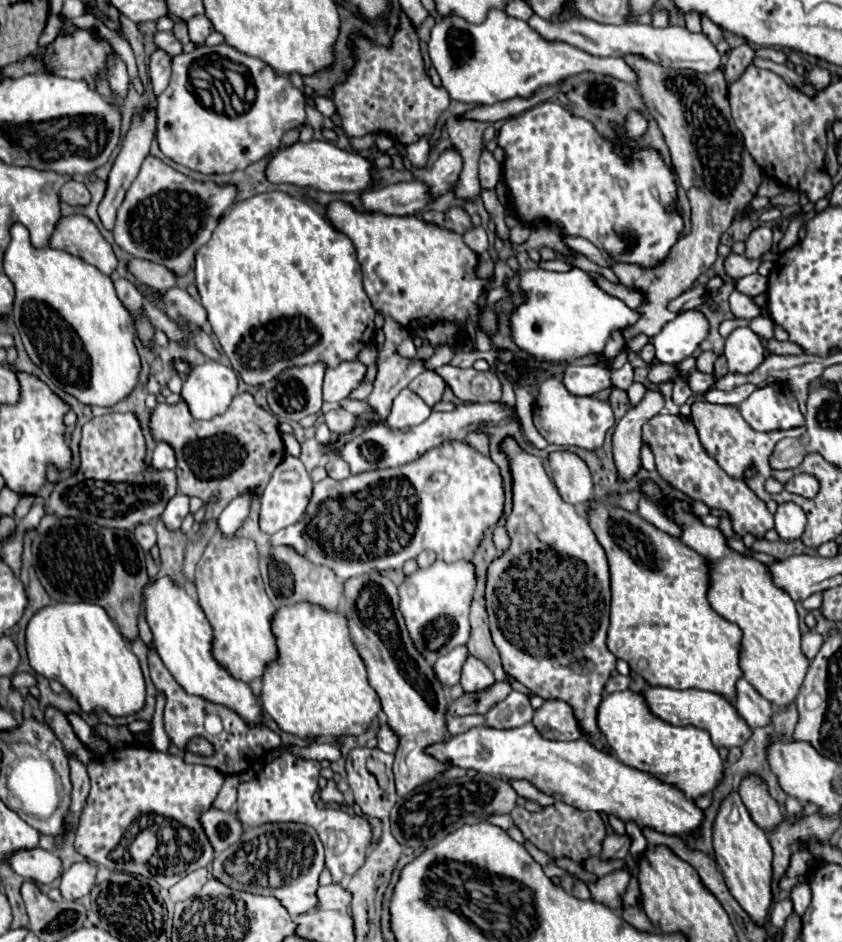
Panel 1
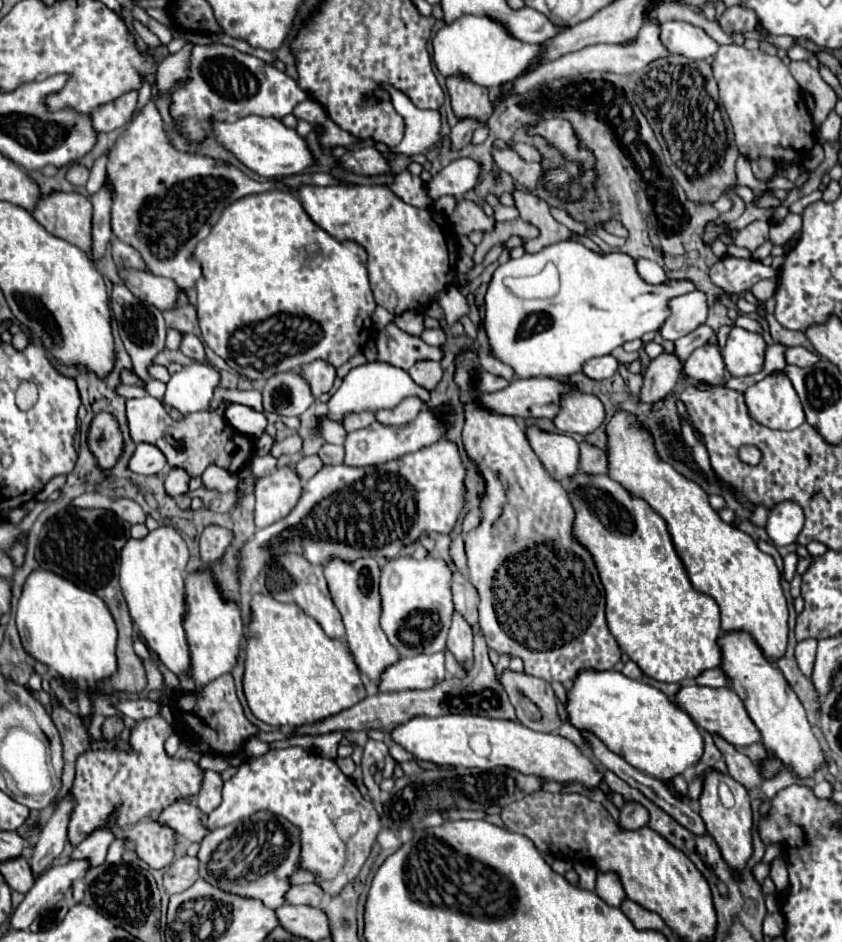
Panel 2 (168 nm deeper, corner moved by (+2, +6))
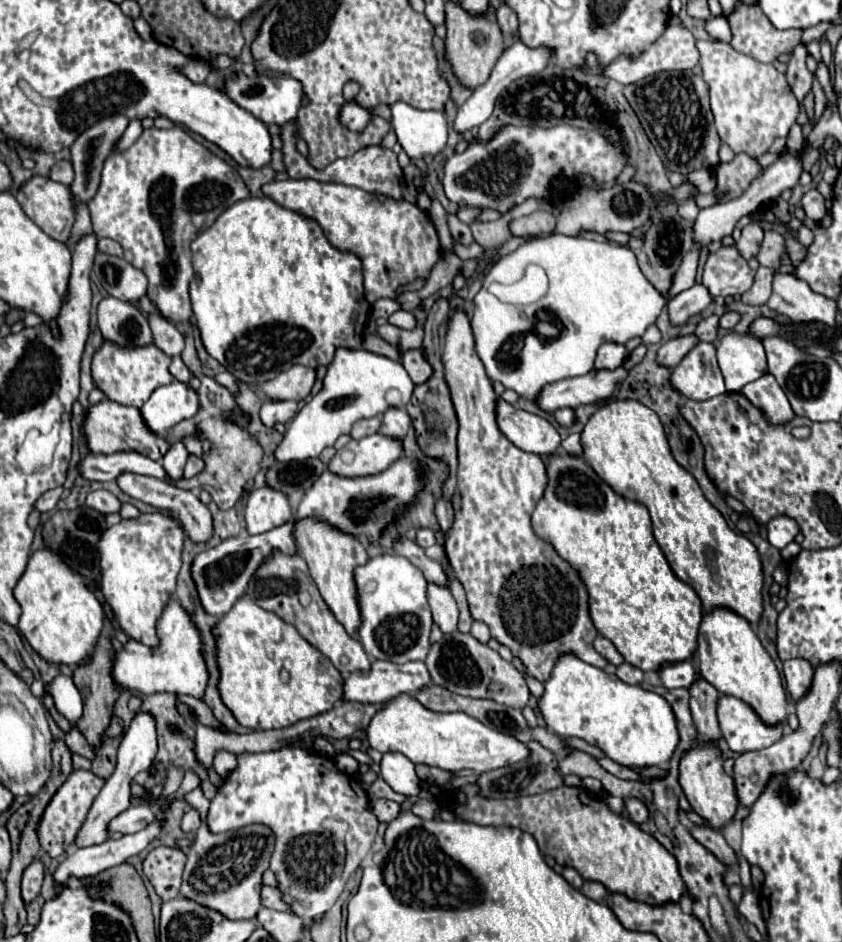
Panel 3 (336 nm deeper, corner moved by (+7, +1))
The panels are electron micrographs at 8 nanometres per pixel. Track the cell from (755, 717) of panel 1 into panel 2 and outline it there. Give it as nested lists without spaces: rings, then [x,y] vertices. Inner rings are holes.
[[[720,668],[706,670],[696,678],[696,682],[700,686],[710,686],[710,688],[730,688],[730,680],[726,678],[726,672],[722,672]]]

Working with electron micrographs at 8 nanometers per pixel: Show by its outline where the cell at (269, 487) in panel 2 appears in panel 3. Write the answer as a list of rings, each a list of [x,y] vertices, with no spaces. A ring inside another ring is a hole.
[[[261,487],[247,497],[245,523],[249,535],[271,531],[281,523],[289,523],[289,519],[293,519],[293,513],[289,509],[287,497],[281,491],[275,491],[271,487]]]

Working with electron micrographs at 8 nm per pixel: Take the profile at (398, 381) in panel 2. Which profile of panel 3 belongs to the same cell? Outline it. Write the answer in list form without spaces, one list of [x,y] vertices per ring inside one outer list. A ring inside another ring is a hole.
[[[337,347],[333,363],[327,365],[323,389],[313,395],[293,417],[287,433],[283,435],[283,441],[275,451],[275,457],[279,461],[301,461],[317,457],[325,447],[331,447],[339,435],[349,433],[355,421],[381,415],[389,407],[405,409],[411,399],[413,387],[415,385],[401,363],[365,349]],[[391,391],[395,391],[397,395],[397,399],[393,401],[387,399]]]

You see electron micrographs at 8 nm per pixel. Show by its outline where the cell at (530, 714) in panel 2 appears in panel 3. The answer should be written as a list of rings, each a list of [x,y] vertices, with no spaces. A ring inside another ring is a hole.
[[[453,631],[443,635],[441,641],[431,643],[425,665],[429,667],[433,683],[449,689],[451,693],[467,695],[473,699],[493,699],[515,709],[525,707],[529,701],[529,689],[523,675],[489,645],[479,643],[471,633]]]

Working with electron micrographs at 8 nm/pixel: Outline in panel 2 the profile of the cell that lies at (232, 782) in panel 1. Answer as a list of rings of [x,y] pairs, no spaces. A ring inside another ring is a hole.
[[[210,770],[204,772],[204,784],[196,798],[196,806],[204,814],[210,814],[214,808],[218,808],[218,802],[222,802],[222,784],[224,782],[216,772],[210,772]]]

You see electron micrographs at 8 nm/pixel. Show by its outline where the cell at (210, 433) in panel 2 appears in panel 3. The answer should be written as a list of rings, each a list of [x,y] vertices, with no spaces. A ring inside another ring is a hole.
[[[103,399],[103,401],[91,405],[83,413],[81,429],[83,429],[83,435],[87,439],[87,447],[89,447],[91,453],[107,455],[107,453],[115,453],[115,451],[137,451],[137,453],[145,453],[147,457],[159,461],[171,445],[161,435],[155,435],[147,429],[147,425],[143,423],[143,417],[141,417],[137,407],[119,405],[119,403],[109,401],[109,399]]]

